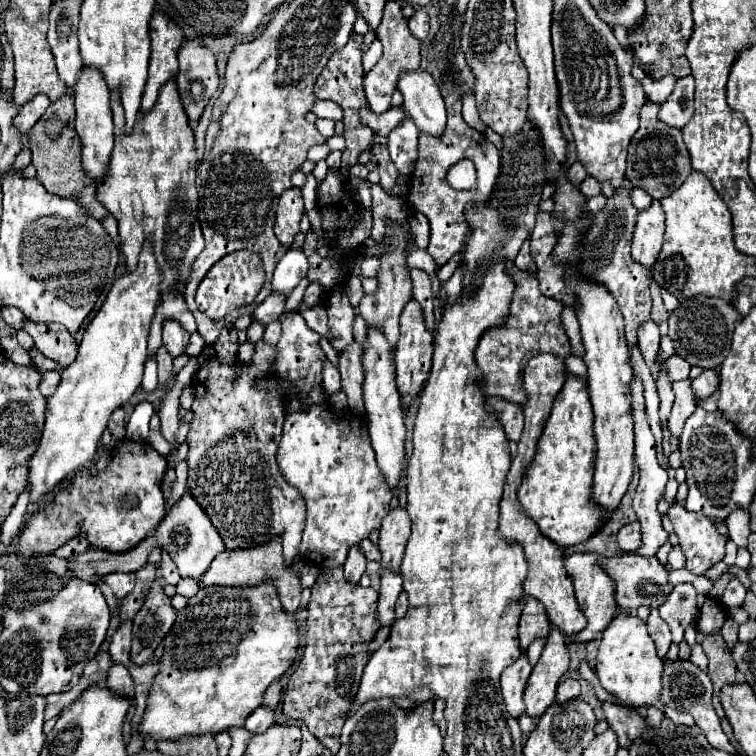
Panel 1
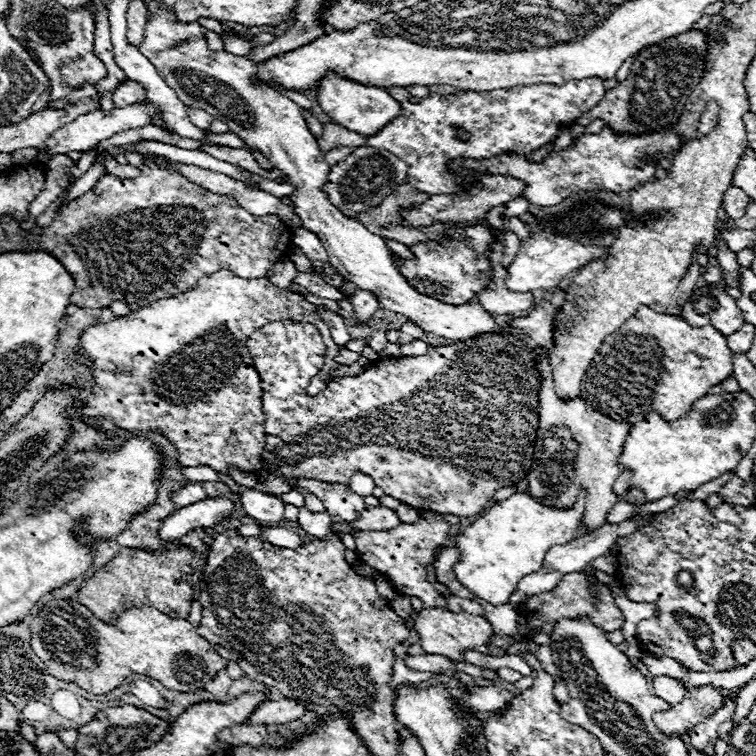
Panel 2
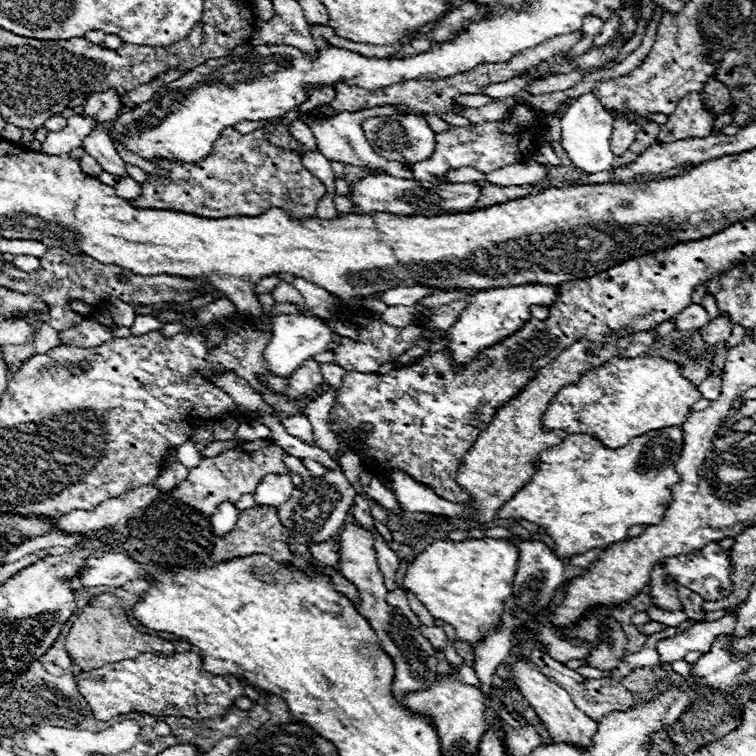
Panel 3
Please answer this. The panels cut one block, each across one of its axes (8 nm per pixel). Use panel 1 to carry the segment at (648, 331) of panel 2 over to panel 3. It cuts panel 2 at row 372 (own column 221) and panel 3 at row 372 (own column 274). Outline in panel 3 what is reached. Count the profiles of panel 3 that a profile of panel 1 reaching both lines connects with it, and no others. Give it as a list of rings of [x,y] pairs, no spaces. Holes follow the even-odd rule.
[[[638,356],[638,358],[612,358],[606,366],[598,366],[586,372],[576,386],[566,386],[558,392],[554,402],[550,402],[542,426],[546,430],[564,430],[566,434],[590,434],[600,440],[606,448],[622,448],[632,438],[642,436],[650,430],[660,430],[668,426],[682,426],[688,418],[688,408],[700,400],[698,390],[680,374],[680,368],[664,358]]]

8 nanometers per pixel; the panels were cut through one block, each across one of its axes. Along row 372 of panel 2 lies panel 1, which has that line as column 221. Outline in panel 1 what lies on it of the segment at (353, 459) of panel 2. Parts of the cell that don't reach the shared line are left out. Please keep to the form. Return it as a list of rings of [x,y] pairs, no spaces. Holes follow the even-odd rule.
[[[232,252],[218,260],[212,270],[204,276],[204,280],[198,286],[196,292],[196,304],[200,312],[204,312],[212,320],[220,320],[226,314],[230,314],[234,308],[242,308],[254,302],[256,294],[260,292],[264,284],[264,266],[260,262],[260,256],[256,252]],[[256,342],[254,344],[254,356],[244,362],[244,360],[228,360],[228,362],[220,362],[218,358],[212,358],[212,360],[206,360],[202,366],[198,369],[196,376],[194,376],[194,382],[192,382],[192,388],[194,388],[194,404],[192,404],[192,412],[194,412],[194,420],[190,422],[190,430],[188,430],[188,436],[186,436],[186,444],[188,444],[188,456],[186,456],[186,462],[188,462],[188,490],[190,494],[196,498],[196,502],[202,506],[202,510],[208,514],[210,522],[216,526],[218,534],[222,536],[224,544],[228,550],[238,550],[238,548],[254,548],[262,542],[266,542],[266,532],[274,532],[276,536],[282,538],[282,546],[284,546],[284,560],[286,564],[292,564],[294,556],[298,554],[298,546],[300,546],[300,540],[302,540],[302,530],[304,530],[304,518],[306,518],[306,508],[304,508],[304,498],[300,498],[300,492],[290,486],[284,476],[280,474],[280,468],[276,464],[276,450],[278,450],[278,444],[280,444],[280,436],[282,436],[282,424],[284,424],[284,418],[286,418],[286,408],[284,407],[284,396],[278,392],[278,390],[258,390],[256,388],[256,382],[258,380],[268,380],[272,378],[272,358],[276,358],[276,346],[272,344],[266,344],[266,342]]]

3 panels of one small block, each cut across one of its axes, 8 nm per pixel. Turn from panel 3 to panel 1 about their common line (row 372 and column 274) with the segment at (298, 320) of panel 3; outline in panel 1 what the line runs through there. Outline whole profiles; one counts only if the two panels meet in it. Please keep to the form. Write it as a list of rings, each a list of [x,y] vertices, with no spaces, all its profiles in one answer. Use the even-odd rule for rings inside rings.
[[[290,248],[278,262],[272,278],[272,292],[290,294],[308,274],[308,260],[300,248]]]

